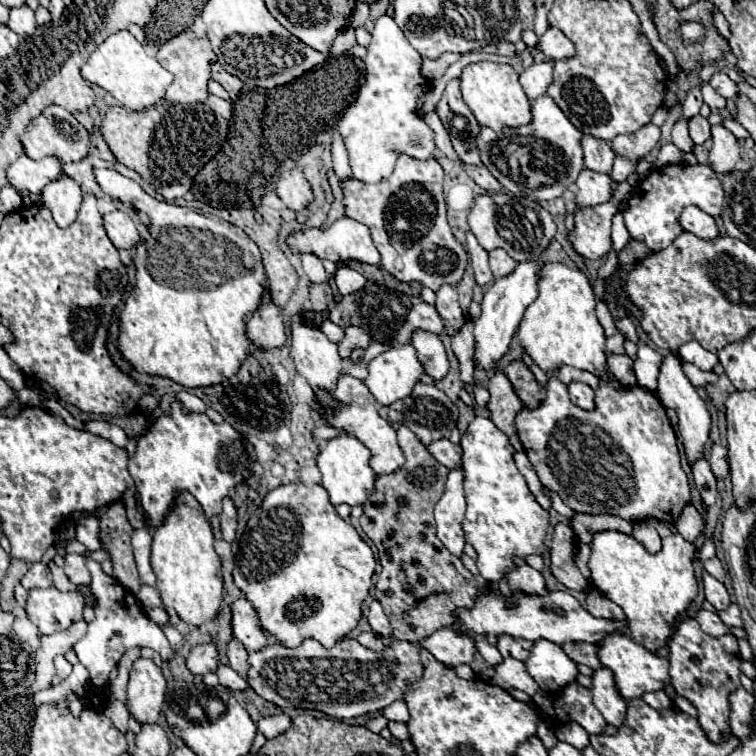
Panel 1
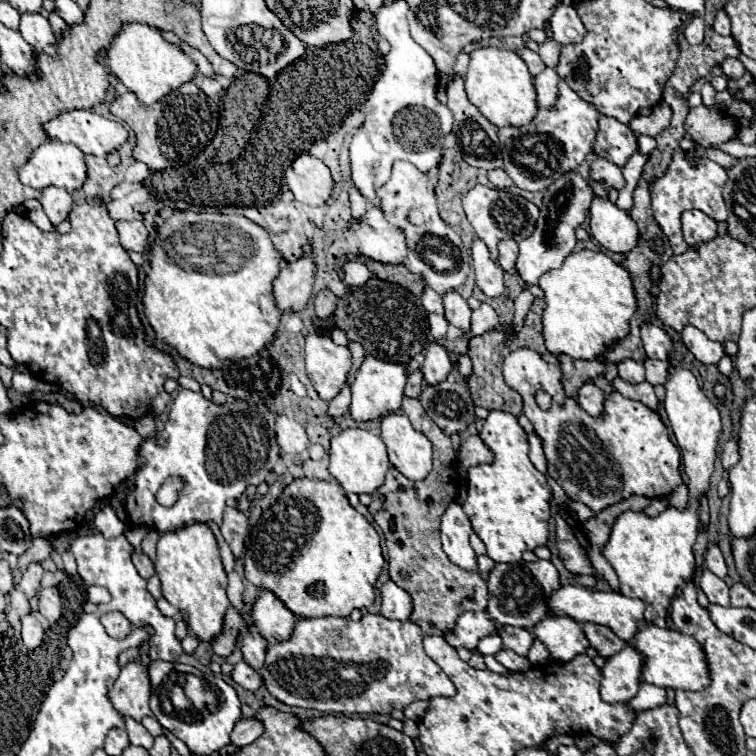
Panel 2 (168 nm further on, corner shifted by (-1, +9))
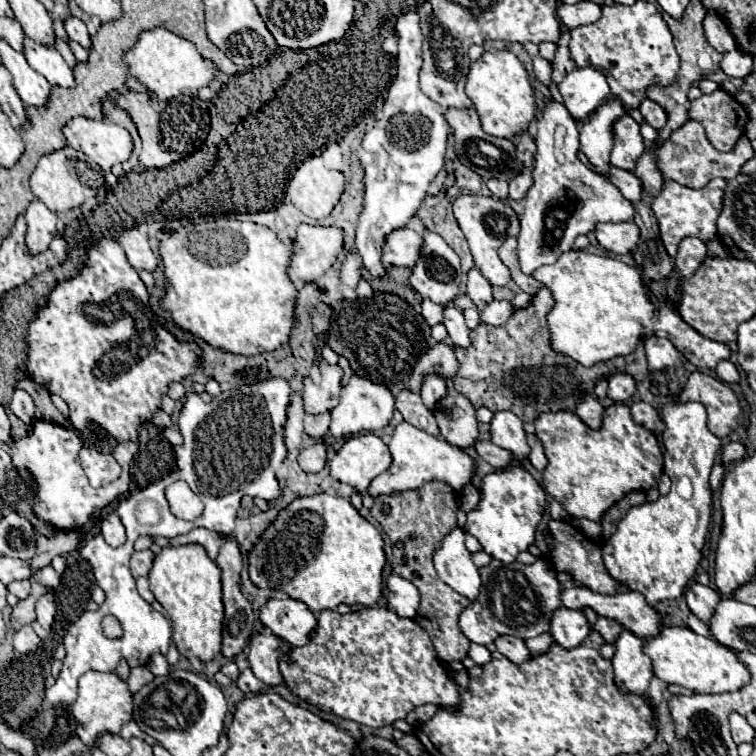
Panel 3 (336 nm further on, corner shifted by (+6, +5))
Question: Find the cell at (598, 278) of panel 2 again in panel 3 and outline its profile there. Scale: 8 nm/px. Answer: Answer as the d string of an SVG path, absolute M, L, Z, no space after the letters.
M571 249L553 265L537 269L533 277L549 287L555 299L555 307L547 315L551 347L557 353L573 357L585 367L619 355L629 355L641 339L651 335L667 337L683 357L699 369L715 369L719 361L731 357L731 349L725 343L703 337L683 321L677 311L677 299L663 299L661 303L651 301L641 271L623 261Z

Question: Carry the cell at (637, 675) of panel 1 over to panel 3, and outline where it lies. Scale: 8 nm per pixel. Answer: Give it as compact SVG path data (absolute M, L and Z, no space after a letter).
M665 627L665 629L661 629L661 633L657 637L645 639L643 651L651 657L653 671L659 679L663 679L665 683L689 687L695 693L727 693L727 691L737 691L749 683L749 669L745 669L745 665L741 665L741 659L733 651L729 651L725 645L721 645L717 639L713 639L709 635L703 637L703 635L693 633L689 627Z

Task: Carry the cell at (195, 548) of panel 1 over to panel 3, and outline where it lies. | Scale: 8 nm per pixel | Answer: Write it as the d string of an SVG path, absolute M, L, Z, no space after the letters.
M171 545L165 547L153 561L153 569L149 573L151 591L155 599L167 611L173 623L173 643L179 653L187 659L201 659L211 661L221 653L221 629L223 629L223 603L221 603L221 569L215 565L213 559L207 557L201 545Z

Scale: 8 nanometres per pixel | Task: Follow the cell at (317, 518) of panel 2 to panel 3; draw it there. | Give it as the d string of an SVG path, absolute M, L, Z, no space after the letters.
M317 493L311 497L295 499L287 509L279 513L275 523L261 535L259 543L249 553L249 577L257 587L271 587L285 591L289 597L303 601L311 611L337 609L337 605L375 605L383 591L383 567L385 567L383 537L375 525L371 525L359 511L343 497Z

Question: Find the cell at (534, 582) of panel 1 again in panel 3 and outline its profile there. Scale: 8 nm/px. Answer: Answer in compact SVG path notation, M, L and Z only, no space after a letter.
M543 559L533 565L523 565L513 561L505 565L503 561L491 561L479 569L481 573L481 593L477 601L467 607L459 616L458 625L465 637L473 643L487 645L497 639L497 635L513 635L519 639L531 639L549 631L549 621L555 609L561 607L561 585Z

